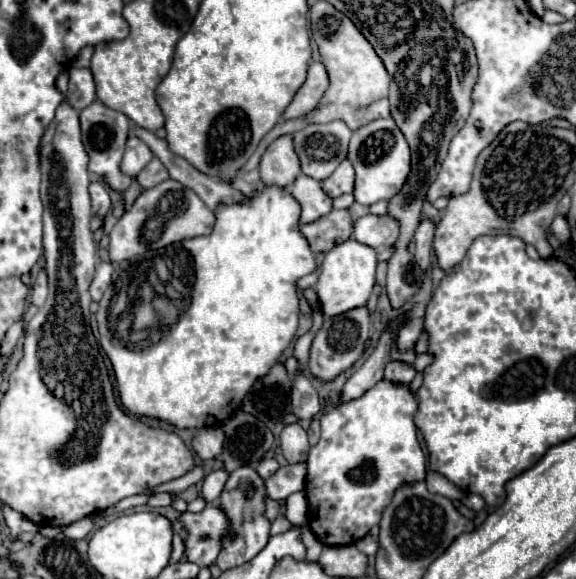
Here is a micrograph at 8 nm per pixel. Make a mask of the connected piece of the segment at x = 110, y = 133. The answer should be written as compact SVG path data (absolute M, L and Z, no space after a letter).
M92 102L92 106L88 106L80 112L80 126L82 126L82 144L90 156L88 170L94 176L102 178L110 188L126 190L130 186L132 178L128 178L120 172L120 160L122 160L126 138L130 132L130 118L122 112L116 112L108 106L104 106L102 102Z

